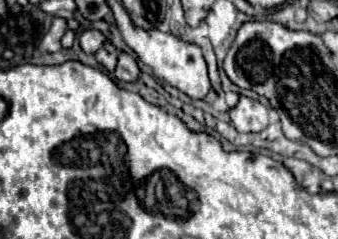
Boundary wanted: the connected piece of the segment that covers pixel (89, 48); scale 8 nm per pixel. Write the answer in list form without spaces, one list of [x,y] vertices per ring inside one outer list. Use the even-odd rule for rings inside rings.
[[[85,30],[81,36],[79,36],[79,44],[81,44],[81,48],[83,48],[83,52],[89,52],[89,54],[95,54],[99,48],[101,48],[101,44],[103,44],[103,34],[99,32],[99,30]]]

